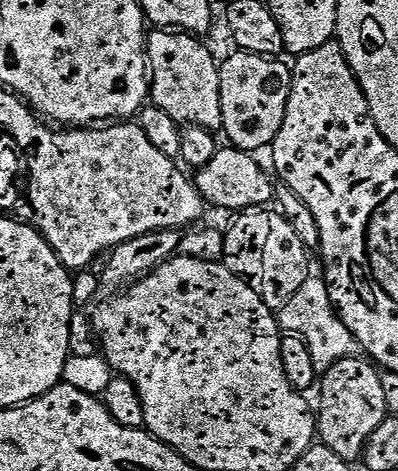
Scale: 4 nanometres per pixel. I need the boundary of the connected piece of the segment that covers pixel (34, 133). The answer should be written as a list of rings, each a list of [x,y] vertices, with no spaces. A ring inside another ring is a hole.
[[[37,114],[33,118],[33,127],[21,127],[21,135],[17,135],[17,139],[25,146],[33,162],[33,180],[29,182],[27,200],[37,214],[36,226],[61,264],[69,268],[70,272],[77,273],[80,267],[87,266],[96,255],[104,256],[119,244],[131,241],[143,233],[185,229],[200,224],[201,214],[207,210],[207,204],[190,176],[188,179],[184,175],[186,172],[174,160],[163,157],[163,153],[159,153],[159,149],[147,141],[147,133],[143,133],[136,122],[113,121],[108,125],[77,125],[72,129],[54,129]]]

